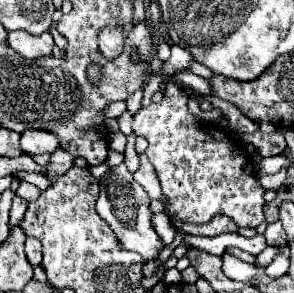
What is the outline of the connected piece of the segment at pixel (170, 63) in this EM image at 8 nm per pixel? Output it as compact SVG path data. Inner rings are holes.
M172 45L171 56L167 62L161 64L161 72L163 72L165 76L173 76L177 70L187 68L189 60L193 60L193 56L191 56L185 48L181 48L181 46L178 45Z

